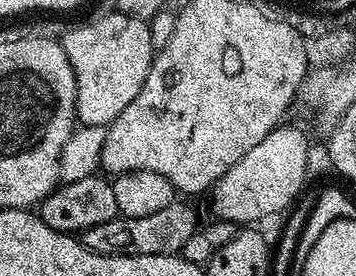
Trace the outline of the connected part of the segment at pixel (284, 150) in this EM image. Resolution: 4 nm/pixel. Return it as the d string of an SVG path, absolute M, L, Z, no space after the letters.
M288 124L274 128L214 185L213 215L237 224L254 224L269 215L283 213L282 210L291 204L304 184L309 148L308 138L302 129Z

